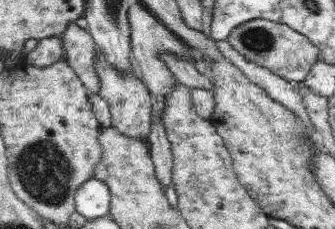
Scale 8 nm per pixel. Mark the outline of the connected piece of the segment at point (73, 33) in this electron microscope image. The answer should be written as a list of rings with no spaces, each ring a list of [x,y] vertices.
[[[75,23],[61,33],[63,38],[63,59],[75,70],[79,79],[91,93],[99,94],[99,80],[95,72],[96,43],[92,35]]]

